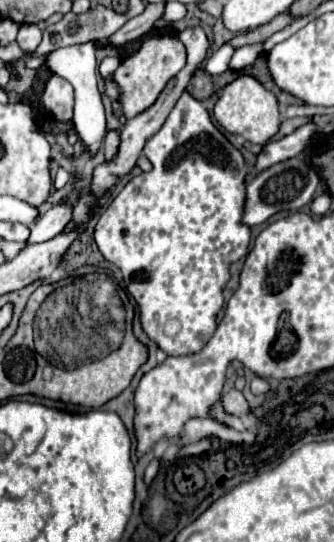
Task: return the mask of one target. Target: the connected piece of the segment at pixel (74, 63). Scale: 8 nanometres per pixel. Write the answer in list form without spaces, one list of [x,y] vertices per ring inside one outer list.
[[[94,41],[80,44],[80,46],[66,46],[60,50],[52,50],[44,64],[48,66],[48,70],[64,80],[68,80],[74,86],[74,128],[78,132],[80,142],[84,144],[84,150],[94,156],[106,136],[106,112],[104,112],[104,102],[102,102],[102,94],[98,90],[96,46]]]

